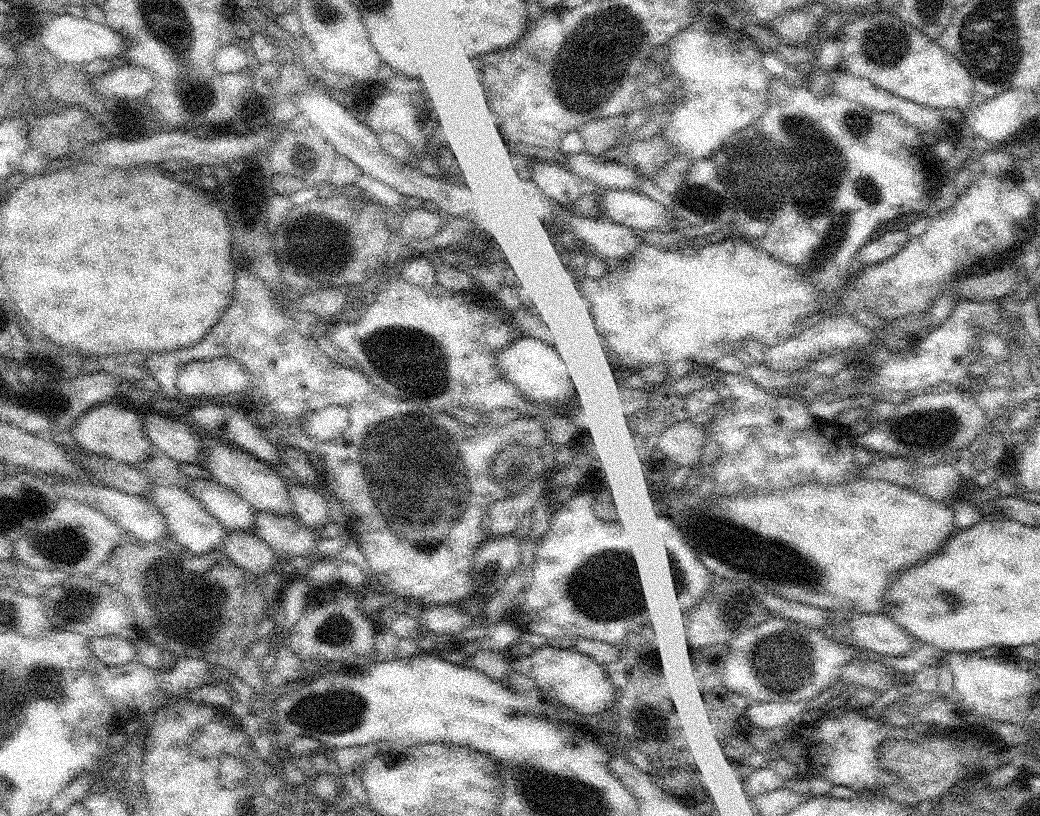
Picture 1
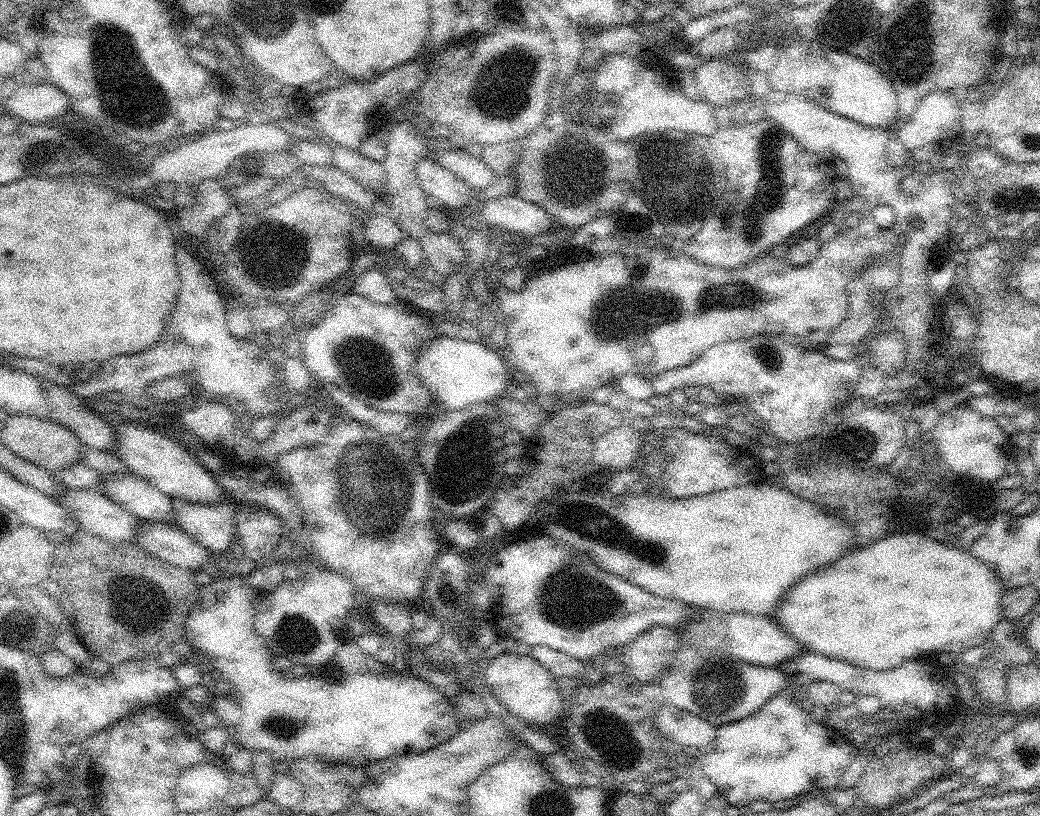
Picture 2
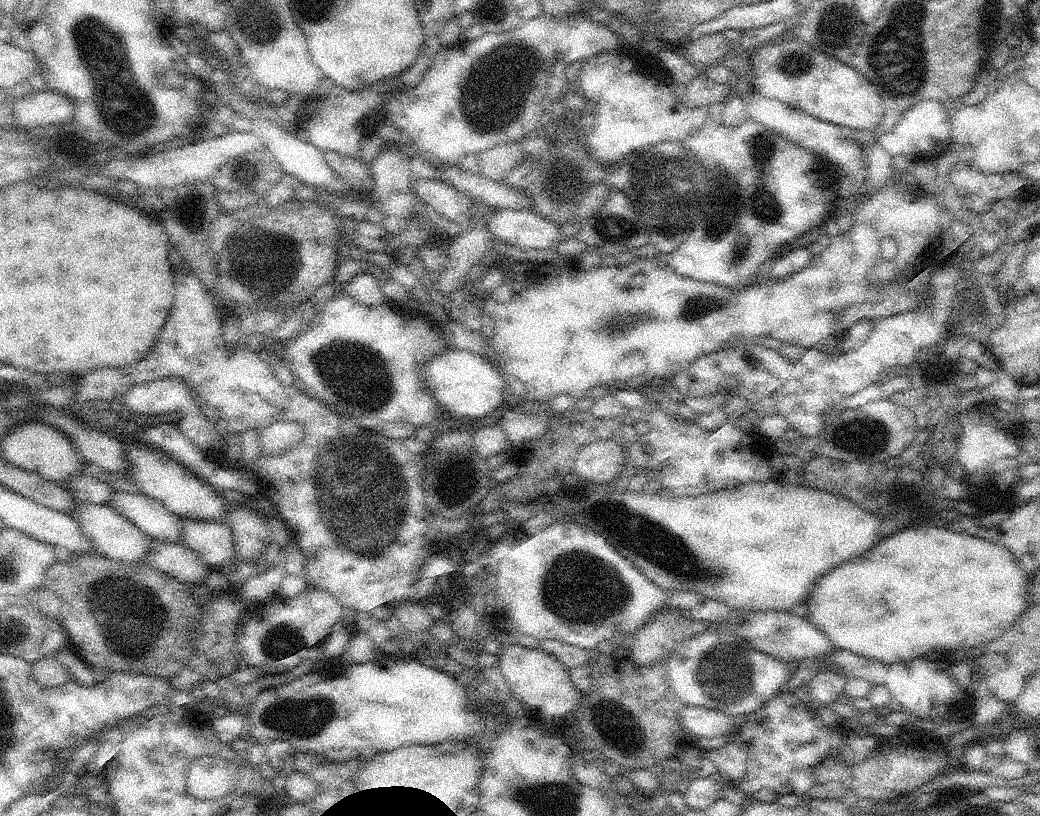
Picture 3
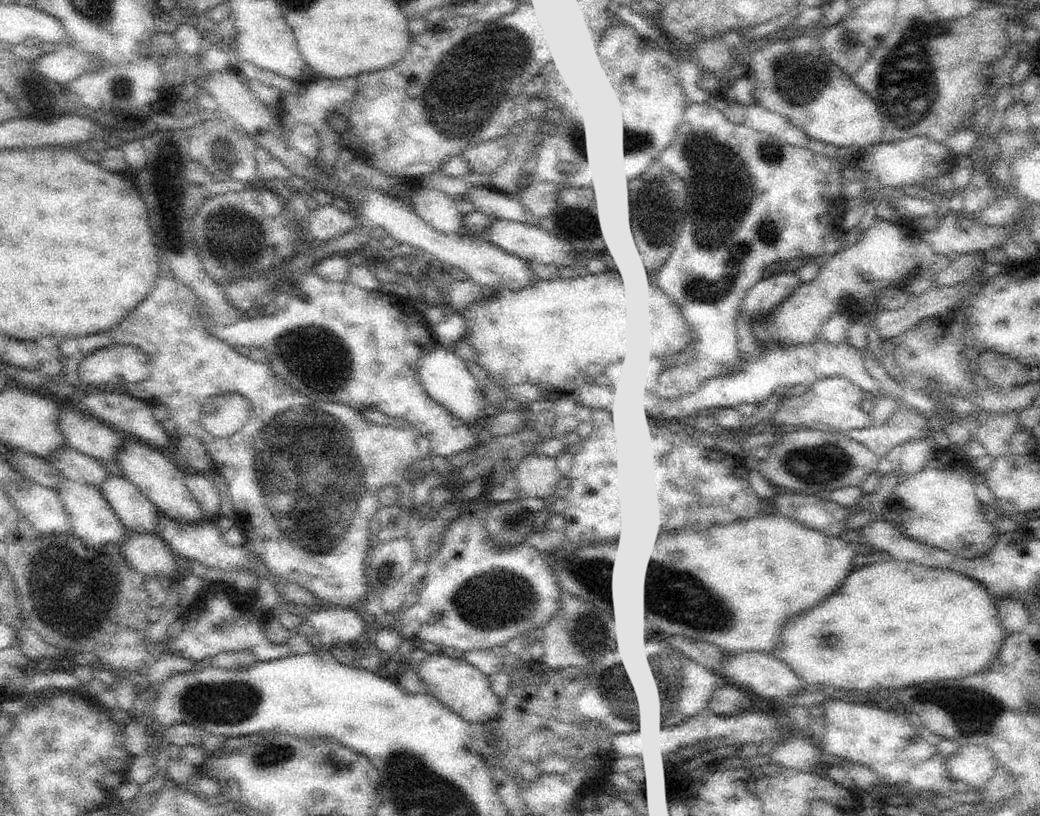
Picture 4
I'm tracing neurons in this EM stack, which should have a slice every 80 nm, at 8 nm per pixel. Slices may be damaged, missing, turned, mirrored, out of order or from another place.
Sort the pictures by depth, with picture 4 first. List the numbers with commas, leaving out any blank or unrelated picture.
4, 1, 3, 2

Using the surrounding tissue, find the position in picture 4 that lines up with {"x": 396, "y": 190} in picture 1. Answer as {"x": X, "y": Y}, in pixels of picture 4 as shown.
{"x": 309, "y": 187}

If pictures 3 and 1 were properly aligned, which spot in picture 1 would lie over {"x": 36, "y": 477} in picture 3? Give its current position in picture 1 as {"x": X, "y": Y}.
{"x": 94, "y": 455}

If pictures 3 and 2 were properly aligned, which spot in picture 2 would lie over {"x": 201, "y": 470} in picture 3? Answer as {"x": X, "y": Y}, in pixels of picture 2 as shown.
{"x": 213, "y": 463}

